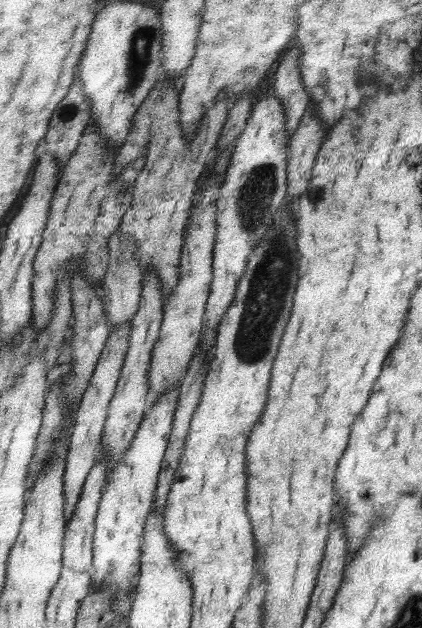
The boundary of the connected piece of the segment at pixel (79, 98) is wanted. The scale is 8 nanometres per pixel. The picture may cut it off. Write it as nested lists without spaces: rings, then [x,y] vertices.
[[[77,78],[68,96],[53,113],[53,126],[49,126],[49,138],[45,138],[47,150],[58,160],[60,170],[78,147],[87,123],[90,121],[91,101],[83,92],[83,82]]]

